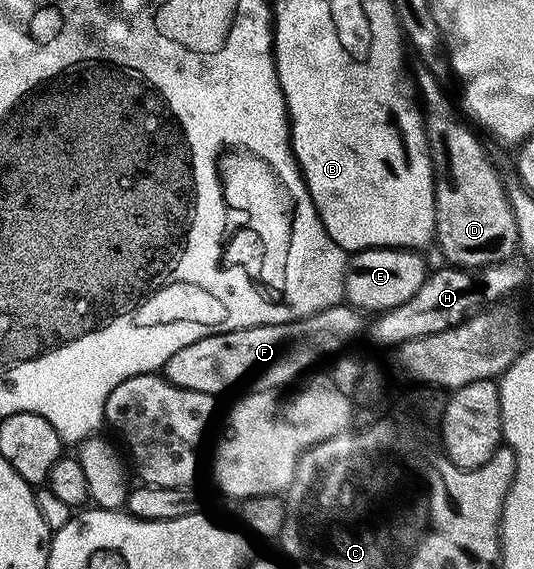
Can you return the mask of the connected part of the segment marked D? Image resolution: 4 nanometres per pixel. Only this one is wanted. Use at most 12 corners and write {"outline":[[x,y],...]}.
{"outline":[[439,75],[412,81],[434,161],[436,246],[478,270],[515,257],[506,182]]}

